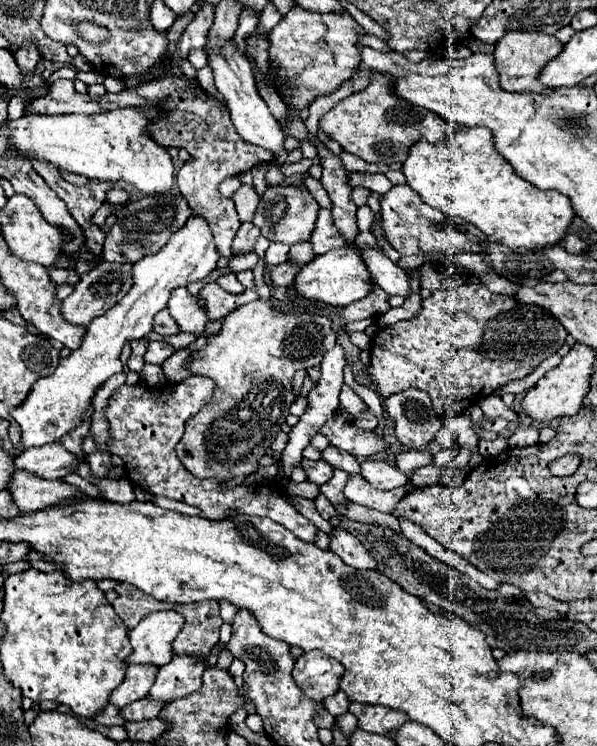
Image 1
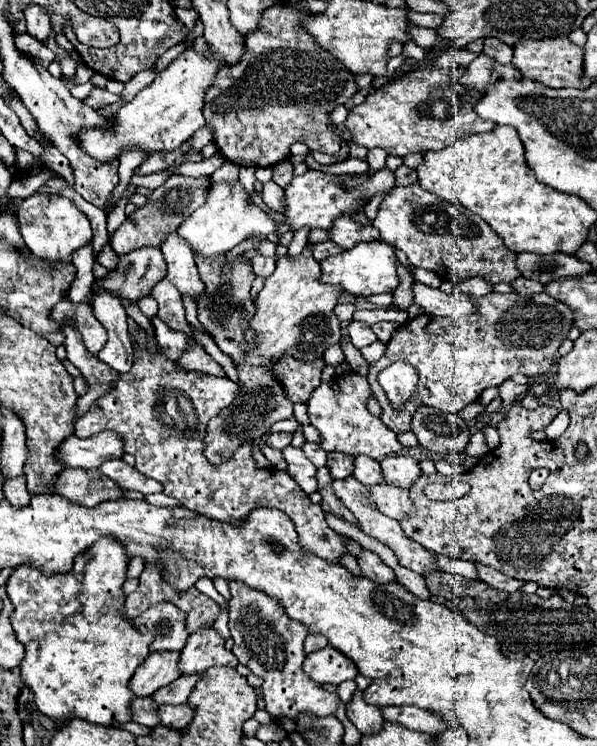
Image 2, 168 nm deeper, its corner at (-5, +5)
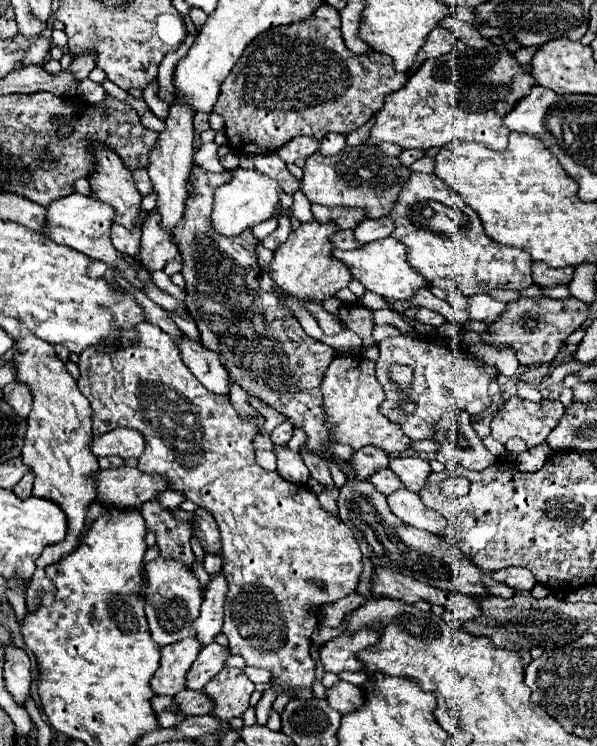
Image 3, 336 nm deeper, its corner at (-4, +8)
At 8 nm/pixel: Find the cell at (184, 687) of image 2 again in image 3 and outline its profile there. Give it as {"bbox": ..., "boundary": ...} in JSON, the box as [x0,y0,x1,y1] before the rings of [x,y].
{"bbox":[185,642,229,690],"boundary":[[[217,642],[211,644],[209,648],[203,648],[187,672],[185,686],[191,690],[201,690],[205,686],[205,682],[209,682],[223,668],[227,654],[229,654],[229,650],[219,646]]]}

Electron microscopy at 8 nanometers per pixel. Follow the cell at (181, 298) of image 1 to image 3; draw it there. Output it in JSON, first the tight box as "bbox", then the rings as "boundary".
{"bbox":[147,108,193,236],"boundary":[[[173,108],[173,112],[165,120],[165,130],[157,134],[157,142],[149,152],[149,166],[147,172],[151,176],[153,192],[157,194],[157,206],[155,212],[161,216],[161,228],[167,230],[173,236],[175,226],[183,220],[185,214],[185,180],[191,172],[191,160],[193,160],[193,112],[181,112],[181,108]]]}

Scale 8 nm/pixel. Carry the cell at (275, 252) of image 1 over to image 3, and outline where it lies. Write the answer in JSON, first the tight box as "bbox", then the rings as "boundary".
{"bbox":[292,189,313,223],"boundary":[[[301,189],[293,195],[292,204],[293,216],[301,223],[308,223],[313,220],[313,214],[311,211],[311,203],[301,192]]]}

